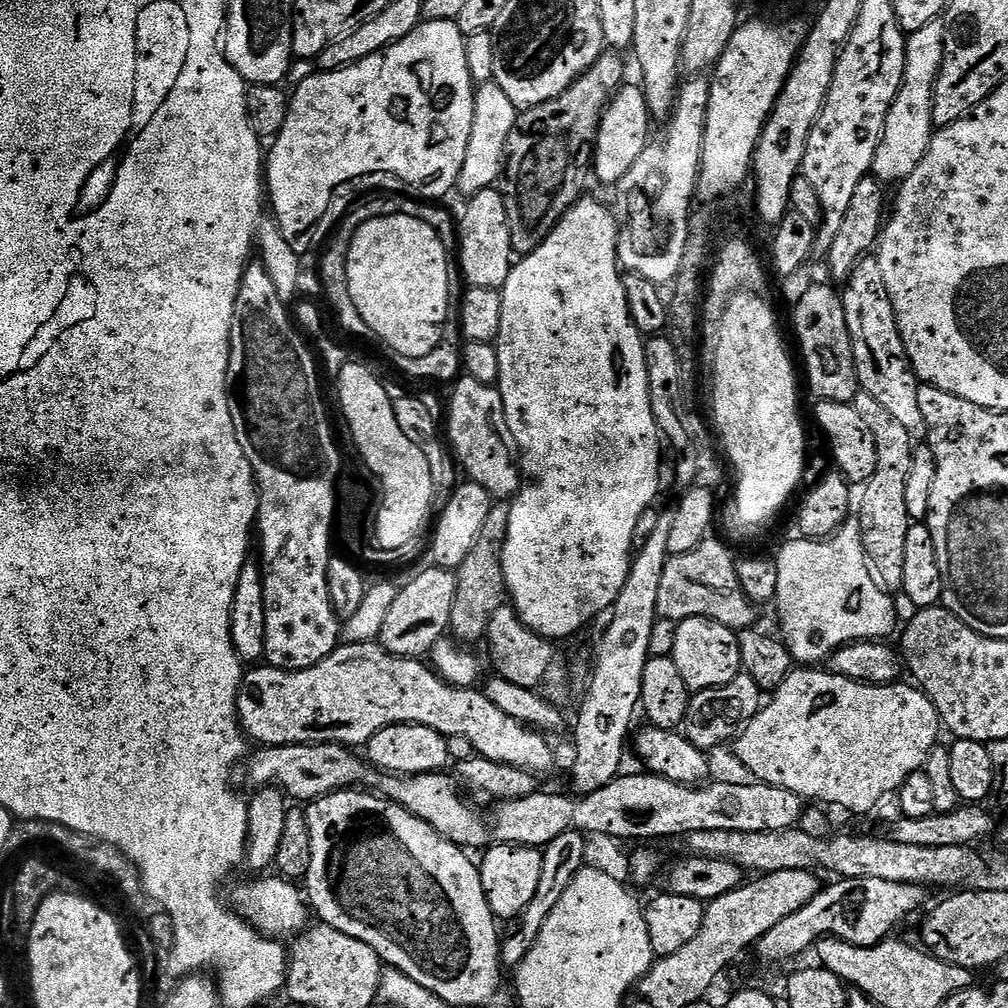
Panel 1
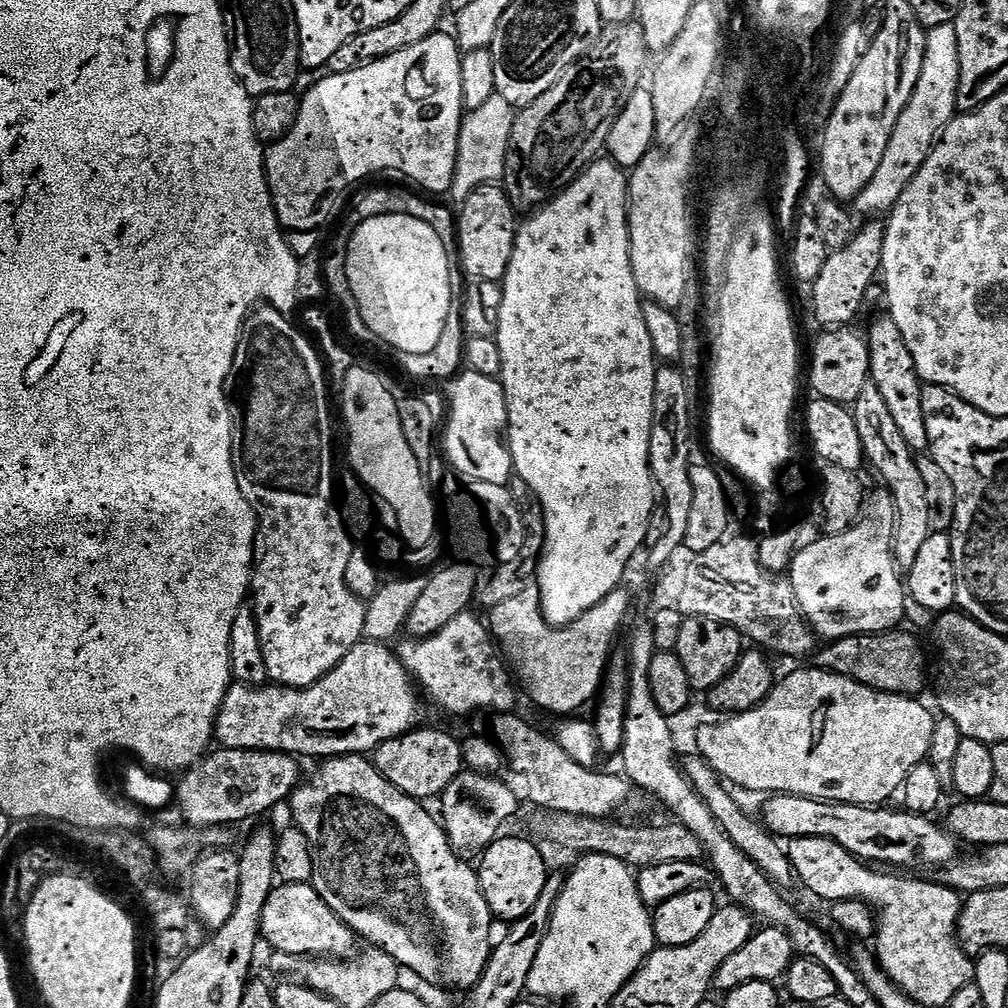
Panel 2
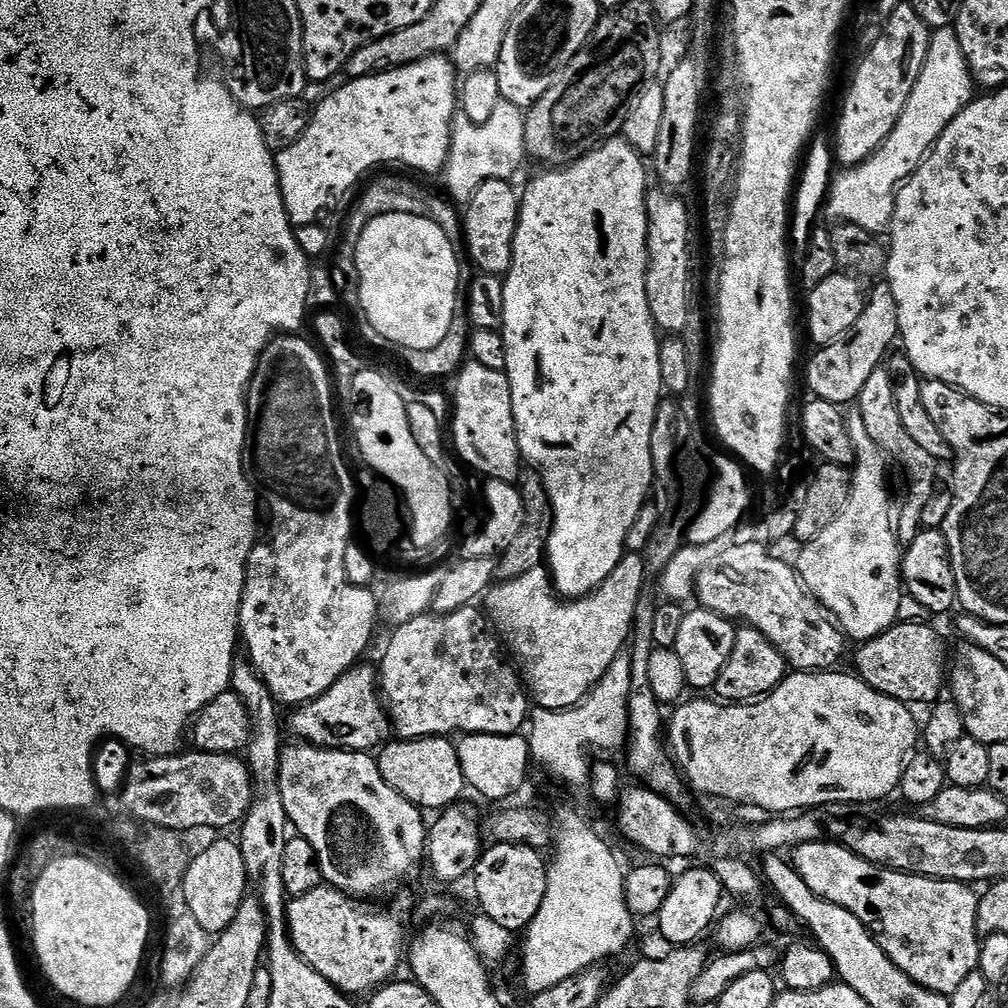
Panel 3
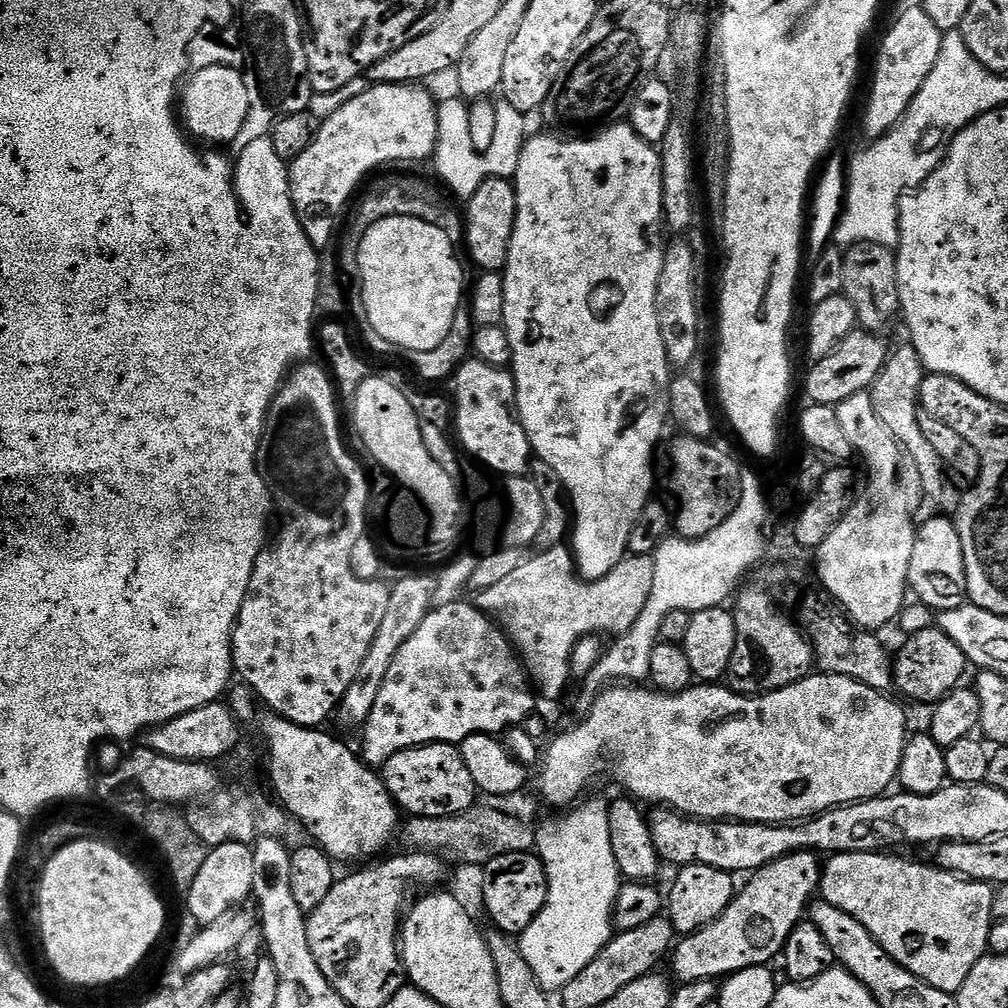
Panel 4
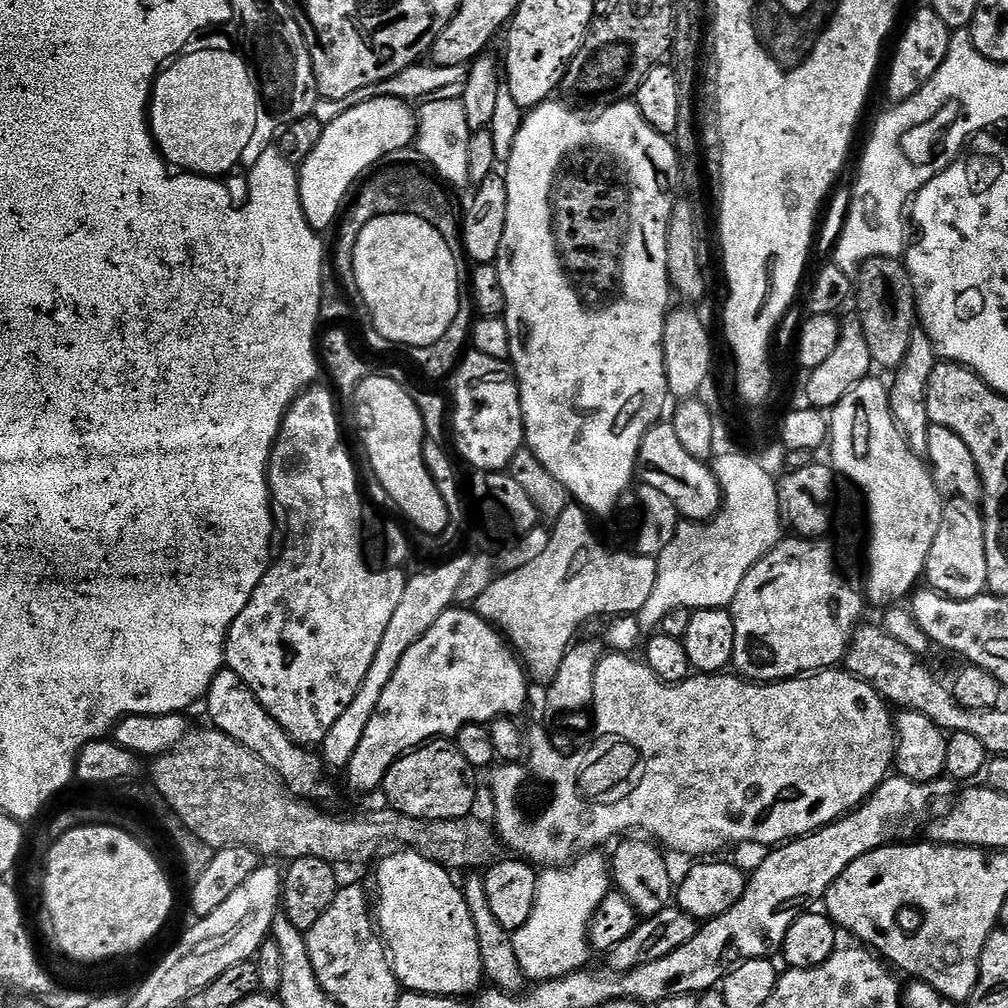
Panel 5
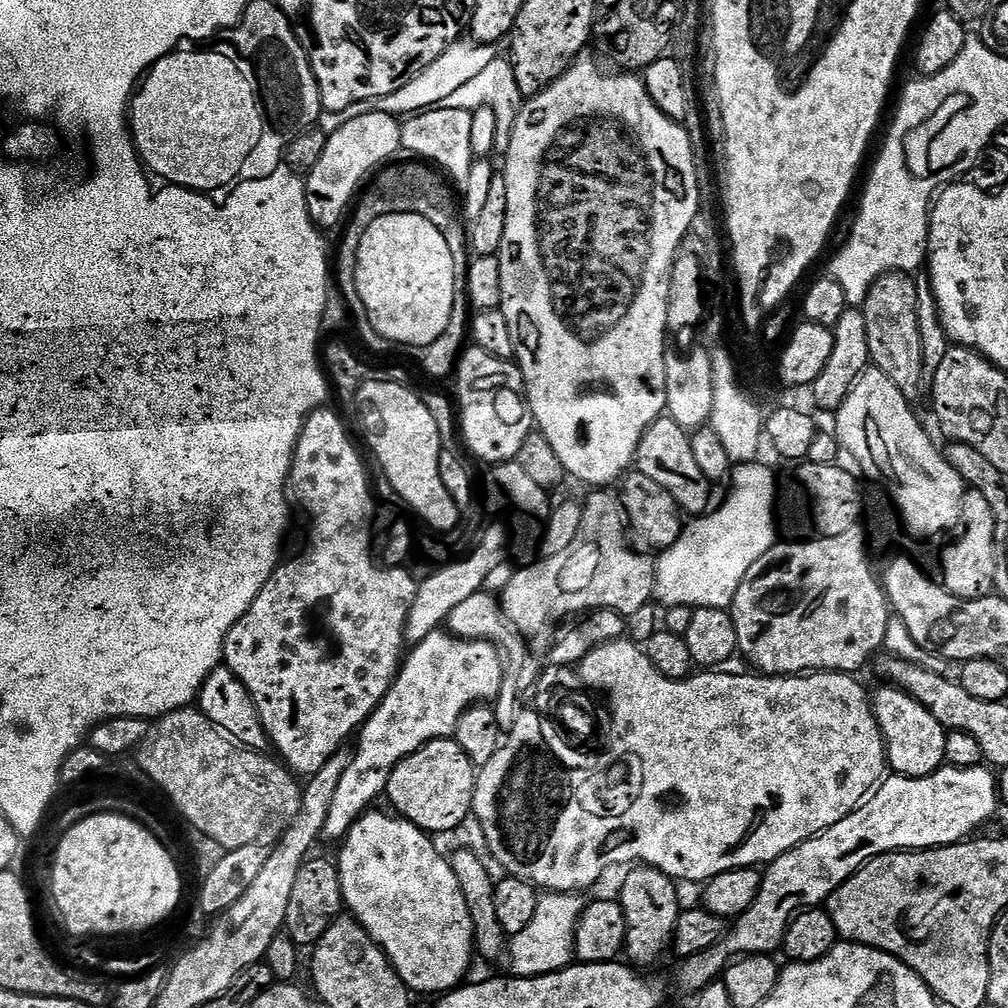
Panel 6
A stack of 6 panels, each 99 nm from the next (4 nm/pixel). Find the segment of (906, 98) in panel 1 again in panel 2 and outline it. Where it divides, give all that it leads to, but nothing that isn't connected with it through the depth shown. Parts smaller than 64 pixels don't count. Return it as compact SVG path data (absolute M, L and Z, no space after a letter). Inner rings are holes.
M955 23L943 24L927 29L926 50L919 68L918 86L914 86L914 94L902 110L898 122L894 126L894 134L890 134L890 142L886 146L886 154L882 154L882 163L878 171L865 188L859 192L854 201L857 213L888 214L898 202L902 190L918 174L918 170L926 162L941 132L957 115L956 95L958 94L958 42L956 41Z

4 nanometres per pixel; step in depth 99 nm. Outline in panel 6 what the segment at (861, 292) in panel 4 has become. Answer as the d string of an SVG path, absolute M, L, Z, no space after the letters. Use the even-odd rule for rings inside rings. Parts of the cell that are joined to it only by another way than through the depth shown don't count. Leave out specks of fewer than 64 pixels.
M907 273L882 275L873 282L860 308L866 318L866 342L870 342L871 367L890 378L903 396L915 397L924 376L916 280Z

